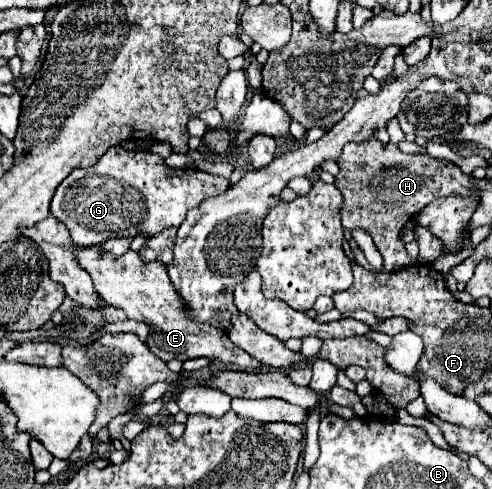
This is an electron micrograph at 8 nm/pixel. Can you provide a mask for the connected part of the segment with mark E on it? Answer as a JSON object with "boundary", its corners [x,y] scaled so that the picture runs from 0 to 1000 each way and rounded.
{"boundary":[[[150,501],[146,517],[154,517],[159,542],[183,558],[191,575],[191,591],[203,599],[211,616],[252,632],[260,652],[293,656],[305,669],[309,693],[301,693],[301,710],[329,738],[350,738],[350,734],[378,738],[398,730],[427,730],[427,734],[447,734],[455,742],[480,742],[496,755],[520,755],[533,746],[492,714],[480,714],[480,706],[463,697],[463,685],[451,681],[451,673],[439,673],[423,661],[398,661],[374,640],[374,620],[366,603],[354,595],[333,538],[325,534],[297,538],[285,526],[285,517],[268,509],[260,509],[244,526],[232,526],[220,513],[211,513],[207,501],[187,501],[187,505]]]}

